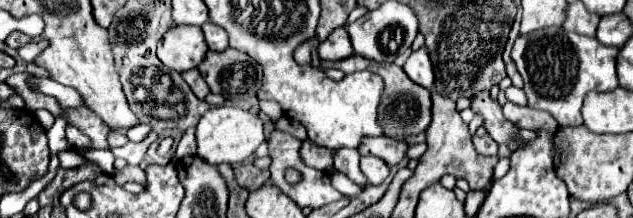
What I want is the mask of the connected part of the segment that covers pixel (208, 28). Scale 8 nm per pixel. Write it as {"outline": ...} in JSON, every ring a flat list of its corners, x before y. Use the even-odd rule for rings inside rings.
{"outline":[[205,22,201,26,201,30,205,34,205,40,207,40,209,50,217,50,219,52,219,50,225,50,229,46,227,44,227,32,221,26,217,26,213,22]]}

